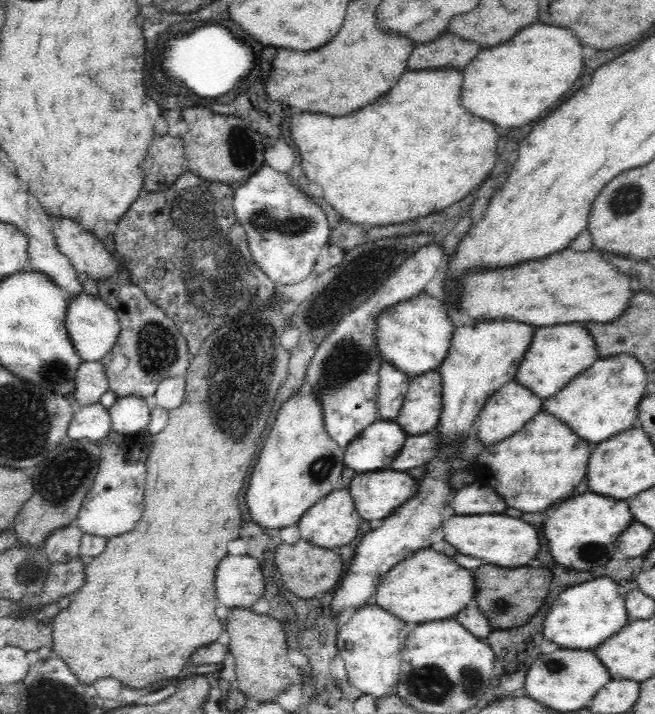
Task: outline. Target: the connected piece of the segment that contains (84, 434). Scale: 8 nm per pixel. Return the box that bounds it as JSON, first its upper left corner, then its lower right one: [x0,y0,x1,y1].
[67,404,112,442]

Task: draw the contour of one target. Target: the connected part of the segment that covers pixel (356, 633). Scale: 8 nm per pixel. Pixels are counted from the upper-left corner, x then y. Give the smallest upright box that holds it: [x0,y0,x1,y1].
[337,602,413,698]

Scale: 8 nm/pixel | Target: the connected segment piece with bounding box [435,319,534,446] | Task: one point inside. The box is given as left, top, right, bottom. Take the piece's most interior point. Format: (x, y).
(484, 356)

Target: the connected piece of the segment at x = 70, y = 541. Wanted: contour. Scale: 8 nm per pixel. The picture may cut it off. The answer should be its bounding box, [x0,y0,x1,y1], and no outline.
[42,520,82,564]

